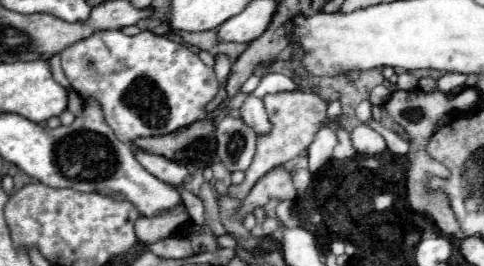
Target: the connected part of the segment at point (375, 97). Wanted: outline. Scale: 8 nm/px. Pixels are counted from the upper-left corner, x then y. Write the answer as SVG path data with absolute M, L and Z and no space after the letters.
M384 85L374 87L372 93L370 93L370 101L372 101L374 105L384 105L384 103L388 101L388 97L390 97L390 89L384 87Z

